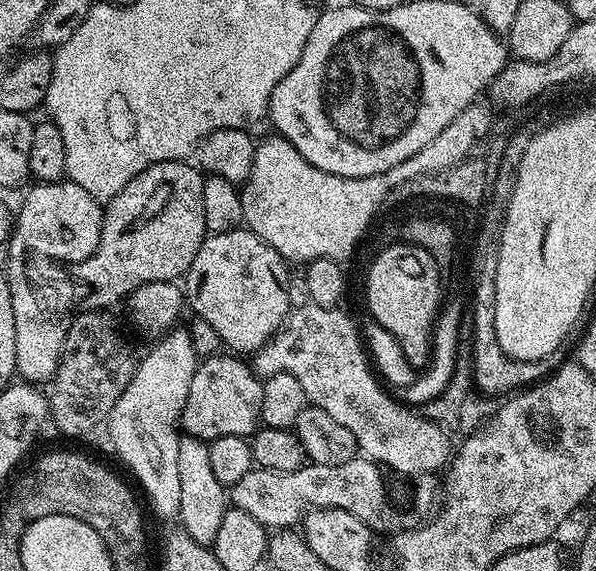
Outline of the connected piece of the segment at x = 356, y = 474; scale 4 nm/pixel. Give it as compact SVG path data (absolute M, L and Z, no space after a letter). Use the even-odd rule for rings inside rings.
M355 457L344 461L340 465L328 465L327 463L307 462L305 467L295 471L269 471L260 466L254 470L244 473L240 481L229 488L228 495L233 506L244 509L244 513L252 513L256 521L260 521L268 529L293 528L294 522L301 520L308 511L319 511L320 509L344 509L352 513L352 517L360 517L375 533L390 531L410 531L414 527L420 527L435 514L436 504L440 499L440 483L433 474L419 475L413 480L414 483L414 511L406 507L410 499L410 491L406 488L407 480L391 473L383 464L374 462L373 459Z

